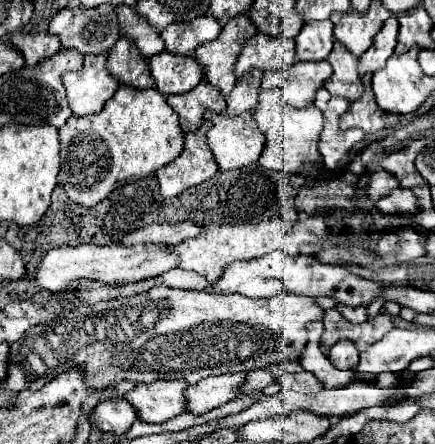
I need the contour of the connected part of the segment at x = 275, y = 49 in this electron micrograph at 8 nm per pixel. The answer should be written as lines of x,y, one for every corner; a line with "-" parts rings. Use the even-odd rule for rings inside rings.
256,34
244,48
236,62
234,74
240,80
250,68
266,70
282,70
296,64
294,40
290,38
272,38
266,34

